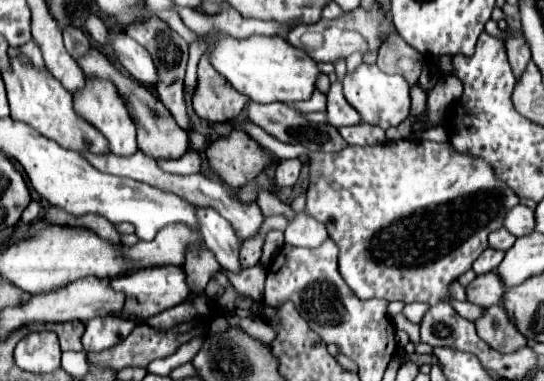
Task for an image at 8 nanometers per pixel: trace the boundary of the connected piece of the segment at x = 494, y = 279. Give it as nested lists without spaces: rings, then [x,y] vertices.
[[[497,272],[481,274],[467,286],[469,302],[479,304],[483,308],[489,308],[495,304],[503,306],[503,296],[505,296],[505,286]]]

